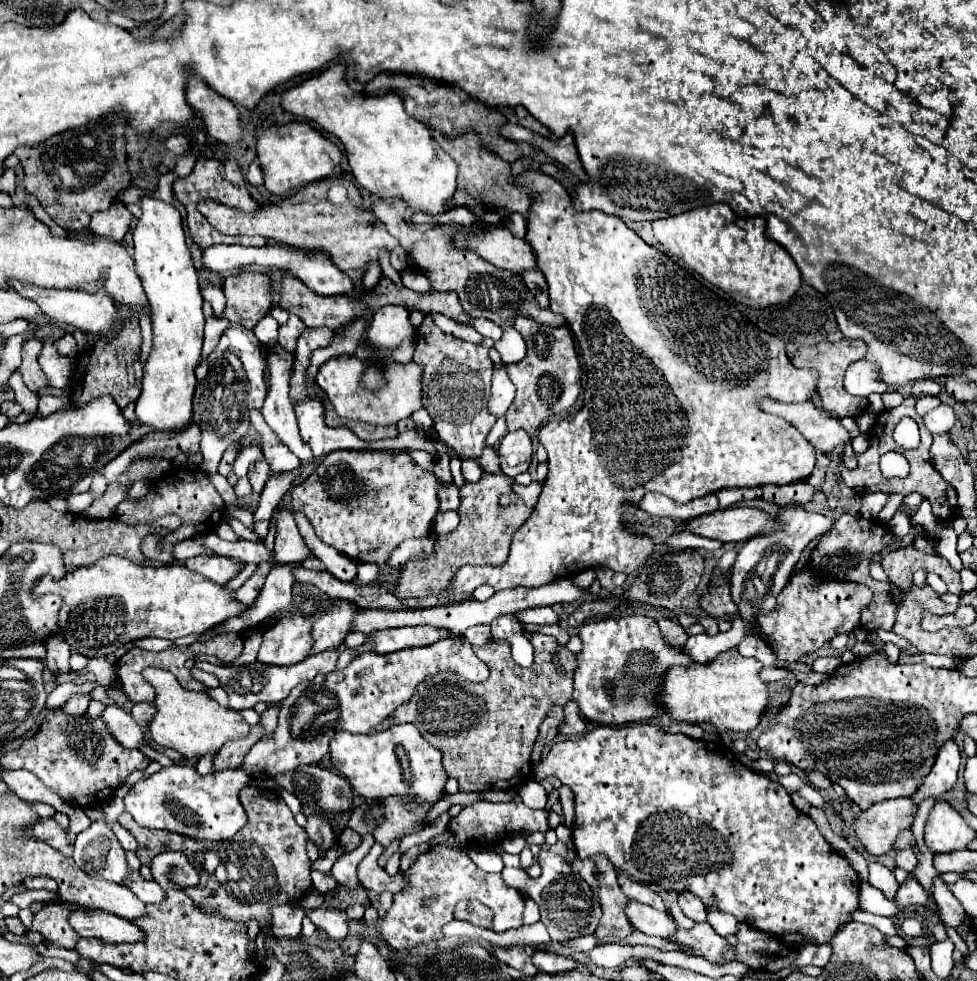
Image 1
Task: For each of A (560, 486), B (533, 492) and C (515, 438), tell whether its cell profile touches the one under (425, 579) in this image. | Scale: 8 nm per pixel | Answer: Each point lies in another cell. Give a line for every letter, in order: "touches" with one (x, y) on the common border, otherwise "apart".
A: touches (488, 564)
B: touches (521, 497)
C: touches (507, 475)

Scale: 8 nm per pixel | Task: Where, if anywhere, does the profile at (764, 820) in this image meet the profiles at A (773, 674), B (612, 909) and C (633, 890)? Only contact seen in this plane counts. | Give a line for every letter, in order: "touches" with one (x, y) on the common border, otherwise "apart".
A: apart
B: touches (602, 854)
C: touches (633, 879)

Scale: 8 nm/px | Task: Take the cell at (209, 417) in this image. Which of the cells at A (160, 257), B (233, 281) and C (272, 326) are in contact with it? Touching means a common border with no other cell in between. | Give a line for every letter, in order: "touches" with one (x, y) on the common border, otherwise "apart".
A: touches (194, 389)
B: touches (242, 326)
C: touches (258, 340)

